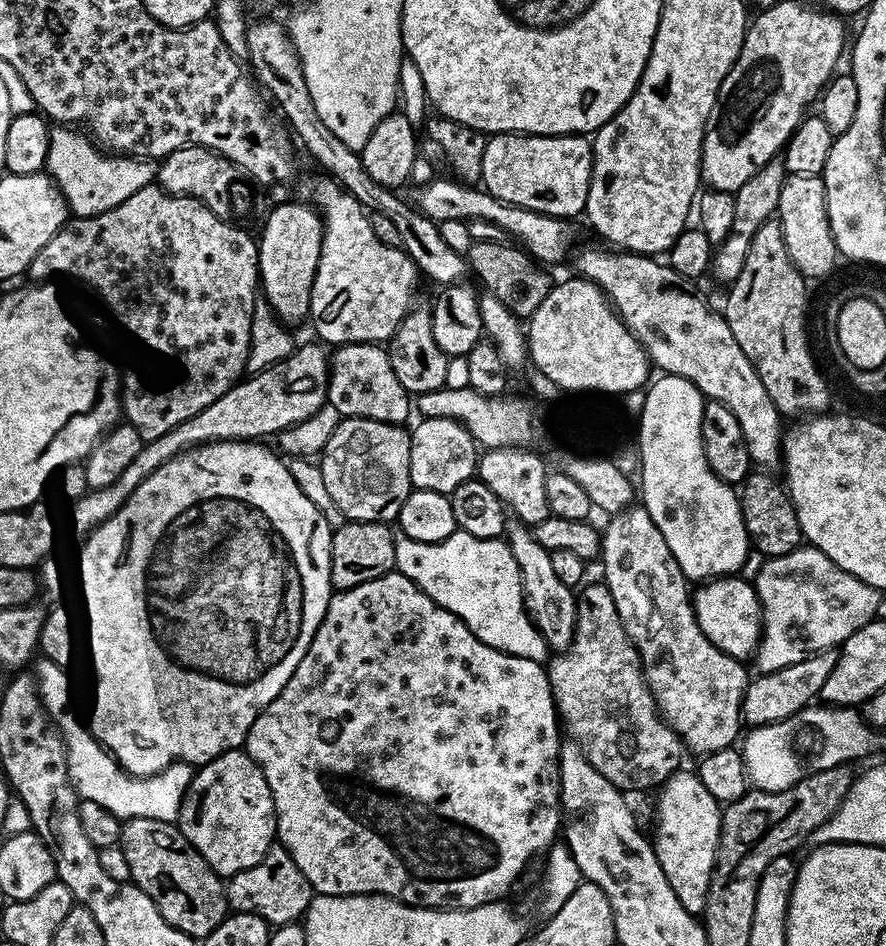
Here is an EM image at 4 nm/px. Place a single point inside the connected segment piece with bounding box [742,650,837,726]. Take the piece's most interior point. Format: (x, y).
(774, 696)

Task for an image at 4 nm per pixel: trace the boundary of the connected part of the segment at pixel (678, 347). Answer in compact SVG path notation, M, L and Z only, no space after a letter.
M607 247L582 248L574 256L576 268L580 271L577 273L603 290L624 325L638 338L649 361L655 367L657 364L661 373L686 378L708 400L722 402L728 407L730 414L738 418L738 426L742 426L742 438L746 438L746 450L753 465L760 470L779 469L782 464L785 421L782 419L782 413L774 406L774 398L766 394L766 386L762 386L762 378L758 378L750 358L742 354L742 346L738 346L734 334L730 334L730 326L723 315L717 309L715 312L698 293L683 288L683 284L686 284L685 277L677 274L667 262L660 261L659 264L656 261L659 259L648 254L609 250Z

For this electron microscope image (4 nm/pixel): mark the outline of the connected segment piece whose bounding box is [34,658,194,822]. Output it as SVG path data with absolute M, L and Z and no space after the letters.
M39 659L34 671L34 678L37 682L37 692L44 704L44 708L50 713L55 725L60 729L61 736L68 750L68 773L72 778L72 785L76 788L76 794L81 800L93 800L98 802L98 806L106 806L110 814L114 814L121 822L133 820L134 818L154 818L155 820L166 820L169 822L179 821L180 808L184 805L184 795L192 785L194 775L193 765L177 762L166 766L158 774L153 776L132 776L126 769L122 768L119 762L112 757L111 752L100 743L92 734L92 729L86 723L86 718L82 716L82 708L78 696L71 682L73 680L69 673L61 667L46 659Z

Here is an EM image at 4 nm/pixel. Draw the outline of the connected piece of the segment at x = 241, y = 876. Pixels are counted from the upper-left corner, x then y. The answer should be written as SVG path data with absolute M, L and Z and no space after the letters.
M279 842L273 843L272 847L268 849L268 853L262 858L262 862L258 862L258 866L250 866L246 870L235 872L232 876L227 877L226 887L228 906L232 912L254 914L270 926L297 923L307 913L314 895L313 886L306 878L306 874L302 874L302 870L298 870L298 862L294 862L294 858L287 848Z

